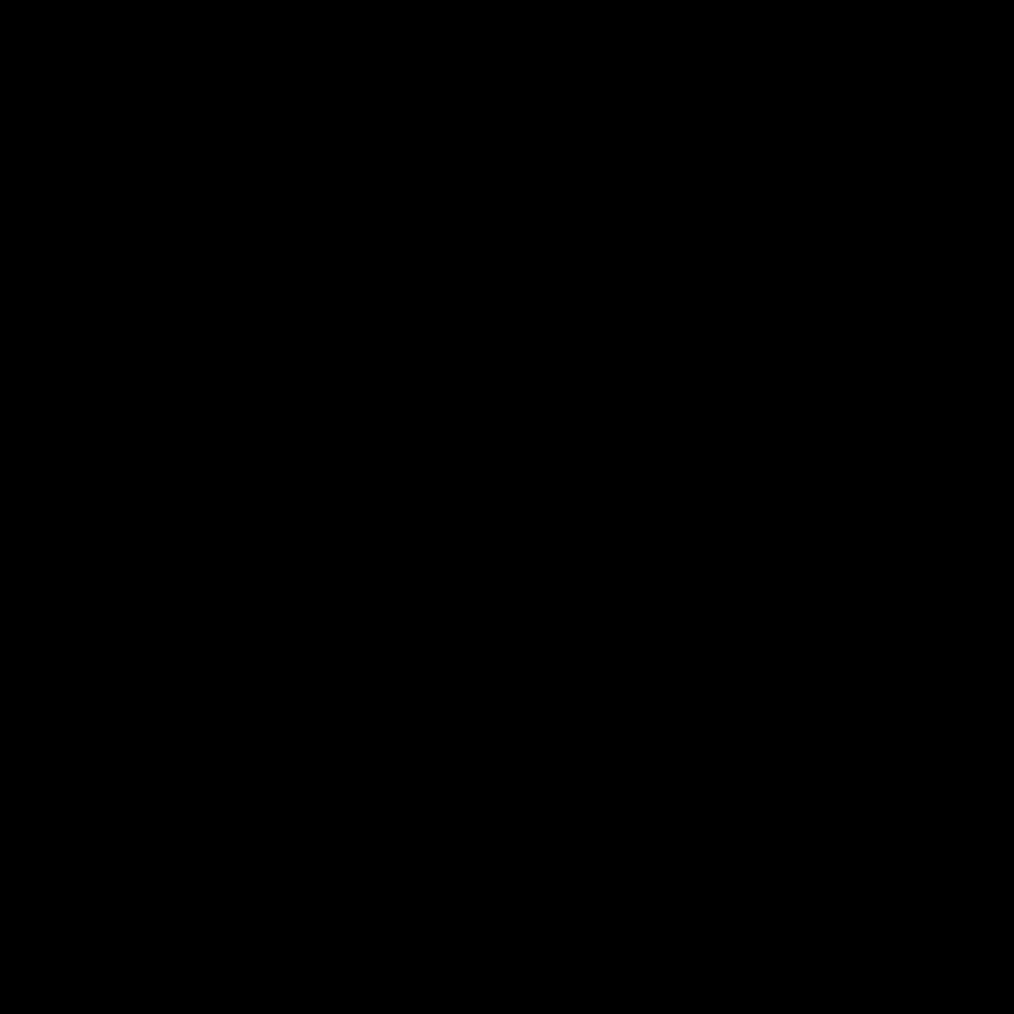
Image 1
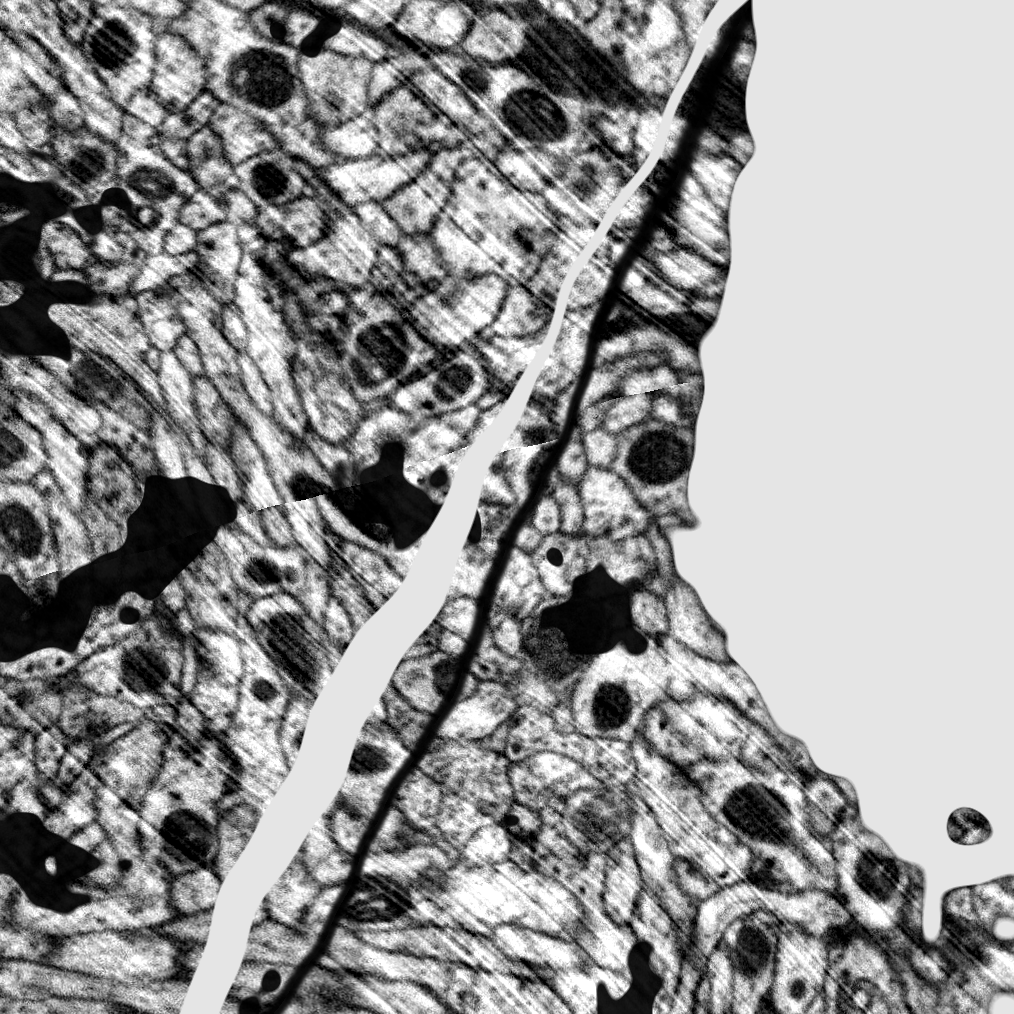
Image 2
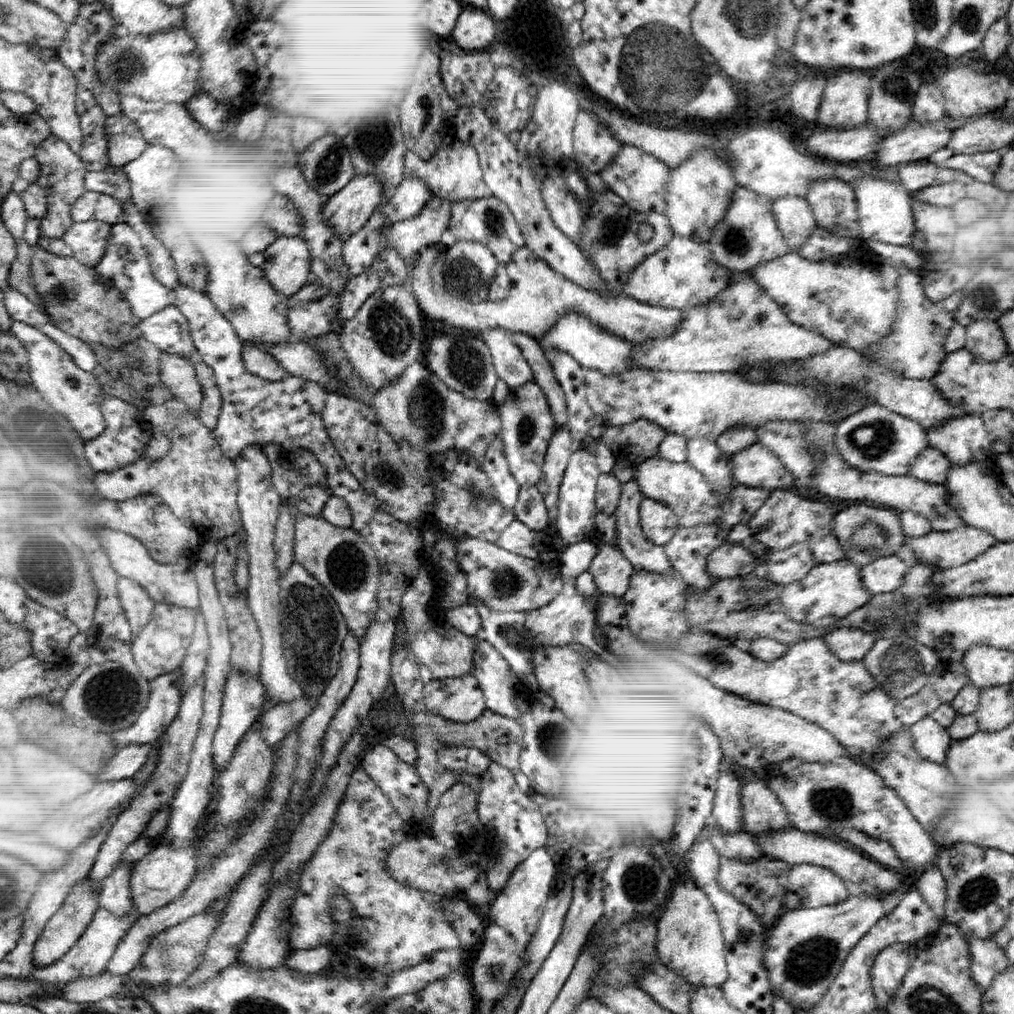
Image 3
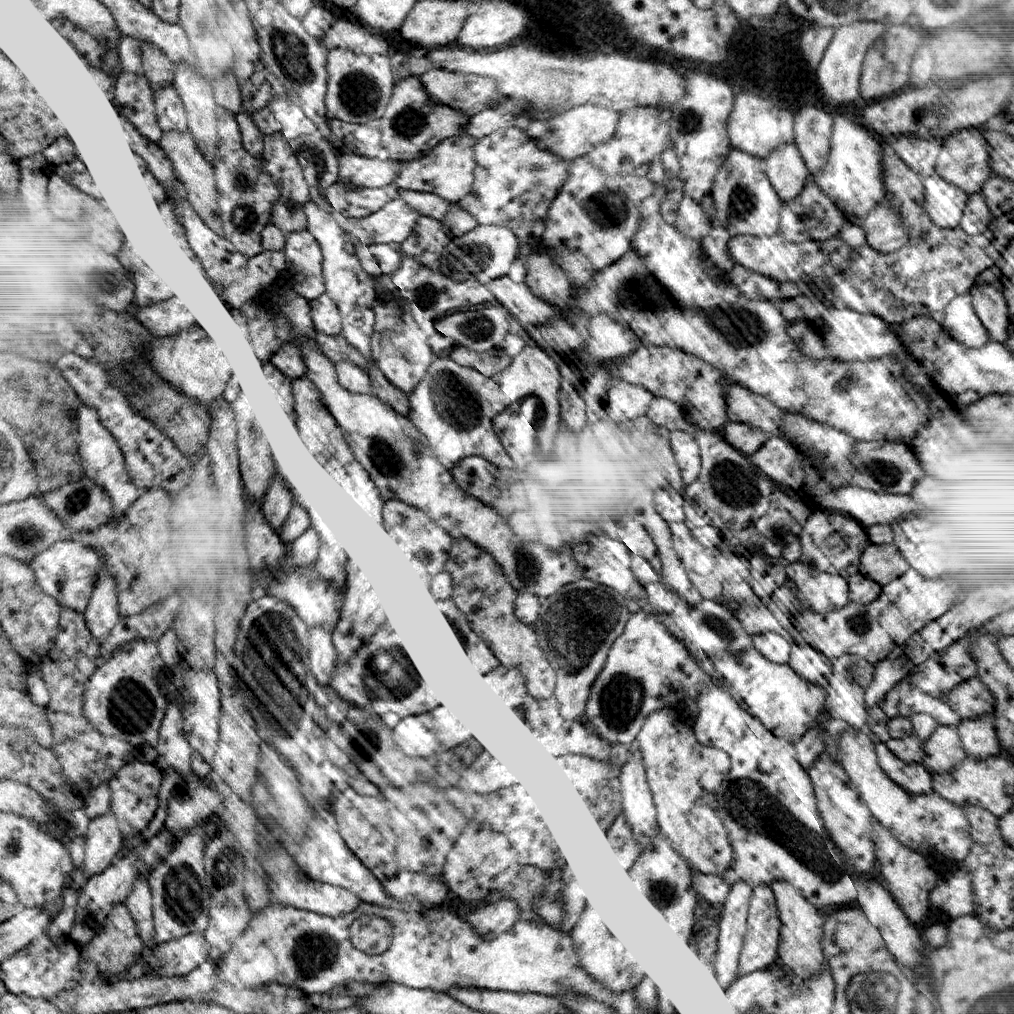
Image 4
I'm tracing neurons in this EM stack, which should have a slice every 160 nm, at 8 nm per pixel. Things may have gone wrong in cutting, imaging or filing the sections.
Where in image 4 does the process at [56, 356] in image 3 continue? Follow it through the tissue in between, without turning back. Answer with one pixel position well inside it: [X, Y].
[103, 461]

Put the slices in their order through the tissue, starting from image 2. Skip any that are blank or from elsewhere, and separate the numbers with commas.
2, 4, 3

